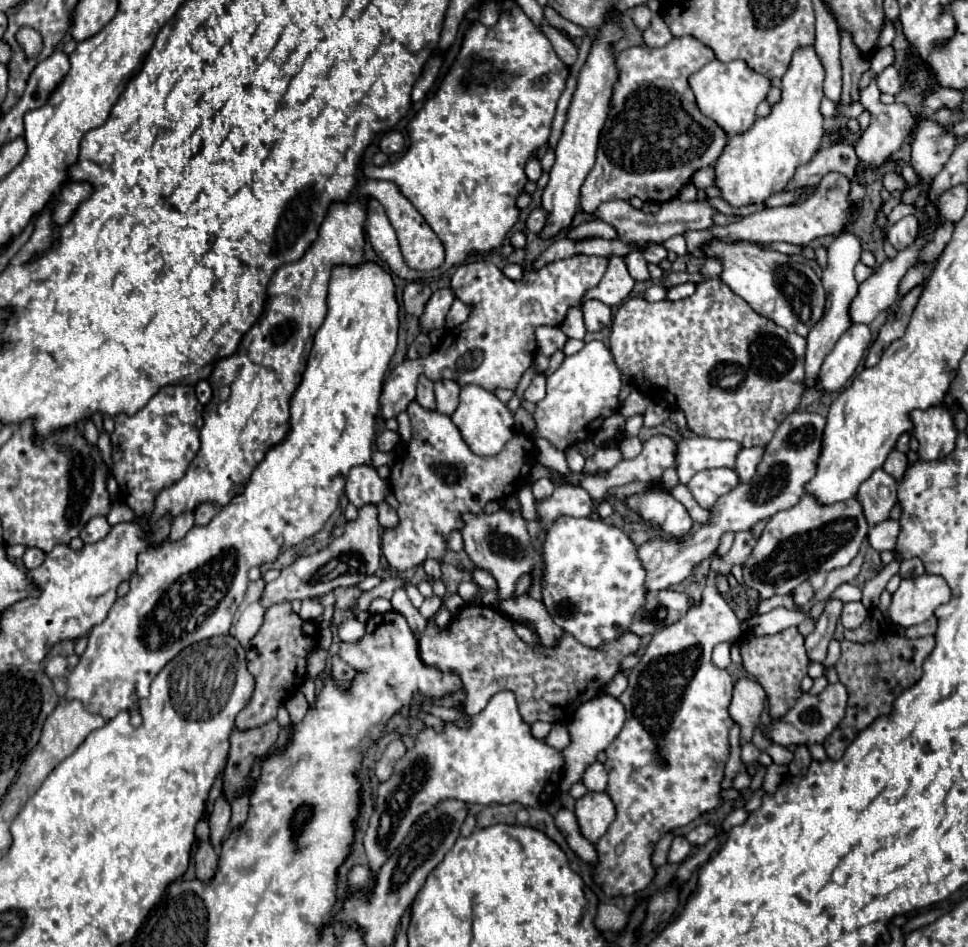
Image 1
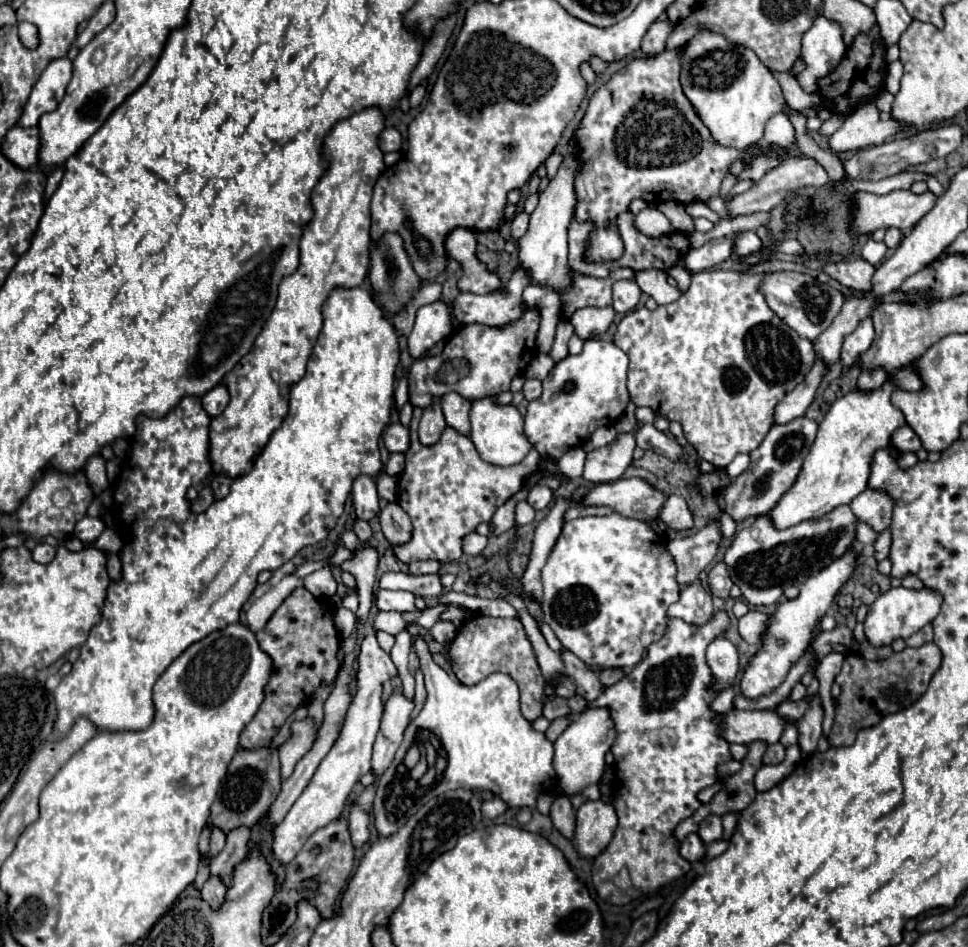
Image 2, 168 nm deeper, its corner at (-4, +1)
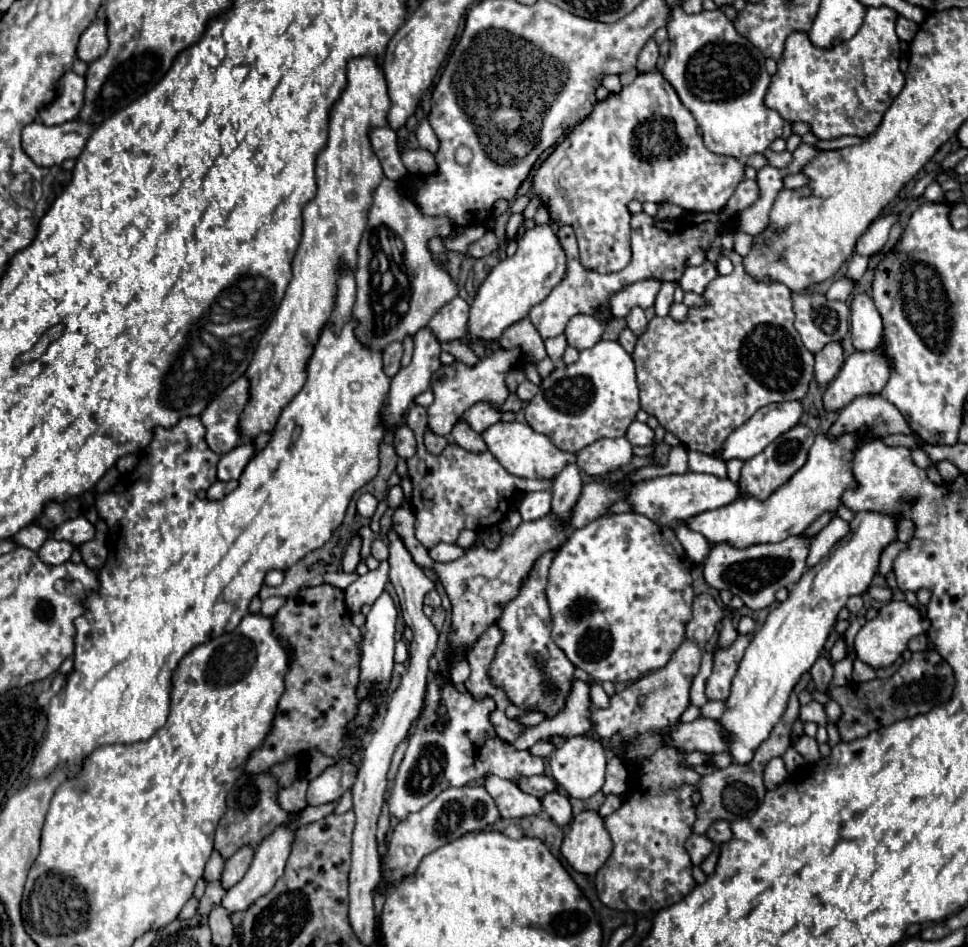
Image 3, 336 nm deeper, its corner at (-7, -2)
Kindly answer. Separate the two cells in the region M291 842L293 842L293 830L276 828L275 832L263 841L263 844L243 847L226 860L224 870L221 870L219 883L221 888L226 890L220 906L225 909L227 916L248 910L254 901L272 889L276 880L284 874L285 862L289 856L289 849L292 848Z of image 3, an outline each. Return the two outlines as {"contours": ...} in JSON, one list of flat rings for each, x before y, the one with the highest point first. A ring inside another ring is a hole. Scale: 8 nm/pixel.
{"contours":[[[281,827,276,828,275,832,272,832,271,836,263,841,263,844,254,847,253,858,252,862,249,862,248,871,244,877,240,878,240,881,236,882,236,885,226,890,226,894,220,902,220,906,225,909,227,916,248,910,254,901,272,889,276,880,284,874,285,862,289,856,289,849,292,848,291,842,293,842,293,830]],[[243,847,226,860,219,879,221,888,231,889,237,881,240,881,240,878,244,877,248,871,249,862,252,862,254,850,254,847]]]}

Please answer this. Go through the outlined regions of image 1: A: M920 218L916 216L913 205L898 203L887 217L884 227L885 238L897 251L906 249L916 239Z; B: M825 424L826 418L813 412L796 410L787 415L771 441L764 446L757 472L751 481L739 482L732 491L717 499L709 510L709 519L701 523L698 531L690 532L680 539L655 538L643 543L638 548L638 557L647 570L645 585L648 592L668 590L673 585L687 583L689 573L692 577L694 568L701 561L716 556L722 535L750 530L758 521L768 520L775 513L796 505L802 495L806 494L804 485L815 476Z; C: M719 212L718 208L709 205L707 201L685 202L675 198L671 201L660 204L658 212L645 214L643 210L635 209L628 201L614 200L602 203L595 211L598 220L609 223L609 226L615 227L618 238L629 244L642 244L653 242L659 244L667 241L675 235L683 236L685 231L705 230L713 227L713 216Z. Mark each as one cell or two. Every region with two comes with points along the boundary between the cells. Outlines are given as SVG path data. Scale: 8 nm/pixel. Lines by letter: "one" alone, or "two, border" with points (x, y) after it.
A: two, border (915, 214), (911, 213), (903, 216), (885, 233)
B: one
C: one

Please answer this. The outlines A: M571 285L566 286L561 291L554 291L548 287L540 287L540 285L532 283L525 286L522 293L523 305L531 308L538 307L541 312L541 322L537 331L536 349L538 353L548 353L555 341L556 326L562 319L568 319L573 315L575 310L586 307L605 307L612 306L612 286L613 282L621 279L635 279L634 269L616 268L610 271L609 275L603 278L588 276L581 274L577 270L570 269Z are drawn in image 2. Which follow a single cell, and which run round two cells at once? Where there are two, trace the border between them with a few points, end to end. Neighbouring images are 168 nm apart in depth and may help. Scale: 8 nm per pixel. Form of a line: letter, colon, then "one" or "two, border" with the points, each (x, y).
A: two, border (558, 292), (559, 317), (561, 319)

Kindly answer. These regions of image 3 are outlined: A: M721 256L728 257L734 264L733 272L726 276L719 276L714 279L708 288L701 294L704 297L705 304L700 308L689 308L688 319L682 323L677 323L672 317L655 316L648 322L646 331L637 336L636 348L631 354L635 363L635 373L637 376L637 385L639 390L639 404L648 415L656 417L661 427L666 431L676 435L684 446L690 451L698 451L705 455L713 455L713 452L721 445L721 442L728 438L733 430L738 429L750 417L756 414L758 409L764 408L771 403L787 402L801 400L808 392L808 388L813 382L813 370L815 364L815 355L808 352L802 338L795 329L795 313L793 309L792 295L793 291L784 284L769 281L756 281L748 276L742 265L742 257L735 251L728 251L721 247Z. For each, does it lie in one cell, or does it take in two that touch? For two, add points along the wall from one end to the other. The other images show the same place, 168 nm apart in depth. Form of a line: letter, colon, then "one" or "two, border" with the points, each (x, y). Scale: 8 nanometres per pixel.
A: one

